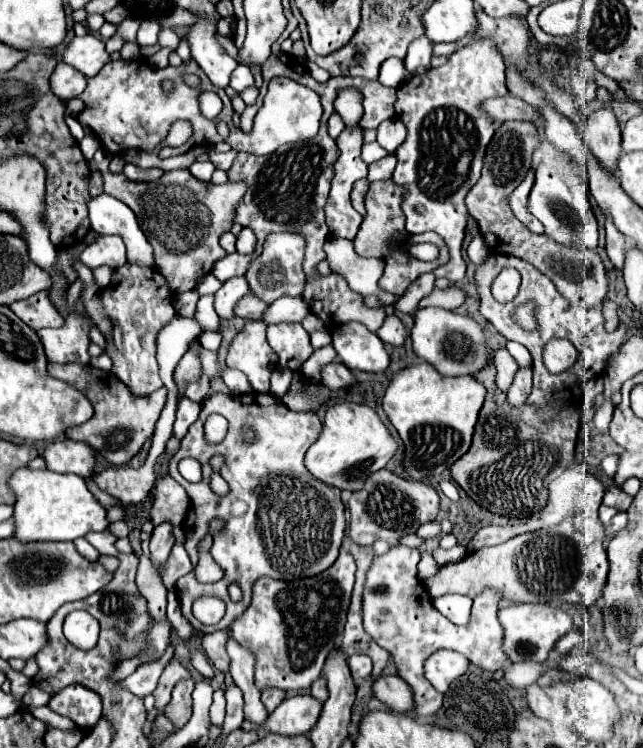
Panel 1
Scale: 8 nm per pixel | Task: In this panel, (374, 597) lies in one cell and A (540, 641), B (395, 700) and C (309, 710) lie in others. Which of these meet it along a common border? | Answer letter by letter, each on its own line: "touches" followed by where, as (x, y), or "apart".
A: touches (502, 638)
B: touches (411, 689)
C: apart

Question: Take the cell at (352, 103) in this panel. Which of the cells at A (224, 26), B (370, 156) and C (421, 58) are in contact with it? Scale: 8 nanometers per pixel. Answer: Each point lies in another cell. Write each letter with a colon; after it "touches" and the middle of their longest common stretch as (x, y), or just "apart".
A: apart
B: apart
C: apart

